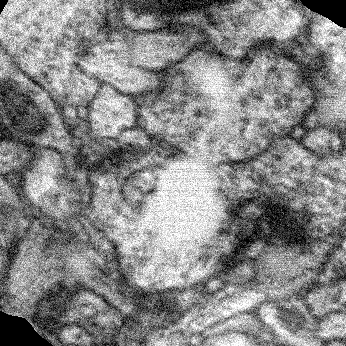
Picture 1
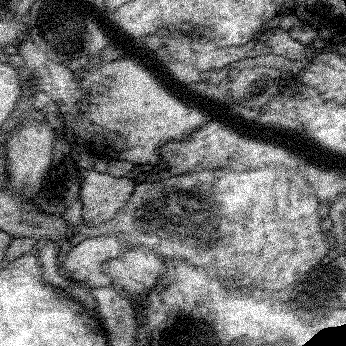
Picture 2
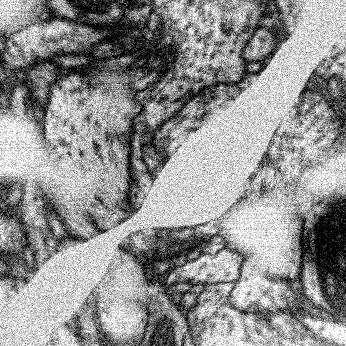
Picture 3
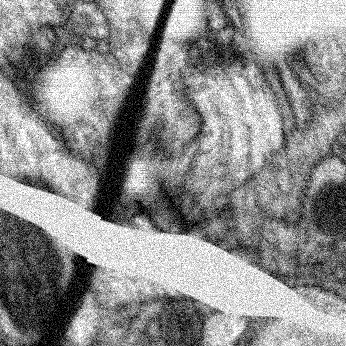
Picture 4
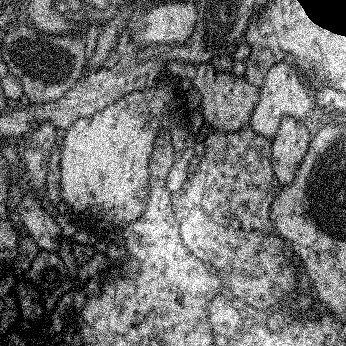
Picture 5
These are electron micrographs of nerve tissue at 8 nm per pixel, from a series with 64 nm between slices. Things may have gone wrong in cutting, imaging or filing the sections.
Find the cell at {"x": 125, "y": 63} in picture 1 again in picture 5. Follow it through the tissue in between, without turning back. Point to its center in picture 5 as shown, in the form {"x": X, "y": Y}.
{"x": 283, "y": 91}

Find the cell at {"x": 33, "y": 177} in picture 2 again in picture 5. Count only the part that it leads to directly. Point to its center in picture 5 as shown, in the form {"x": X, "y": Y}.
{"x": 171, "y": 21}

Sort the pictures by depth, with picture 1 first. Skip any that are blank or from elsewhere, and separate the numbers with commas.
1, 3, 5, 4, 2

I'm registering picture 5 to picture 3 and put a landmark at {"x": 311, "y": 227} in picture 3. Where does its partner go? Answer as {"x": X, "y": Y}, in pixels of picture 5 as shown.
{"x": 307, "y": 186}

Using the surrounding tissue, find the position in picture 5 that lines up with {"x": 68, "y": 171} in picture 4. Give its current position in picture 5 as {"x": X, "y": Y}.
{"x": 291, "y": 224}

